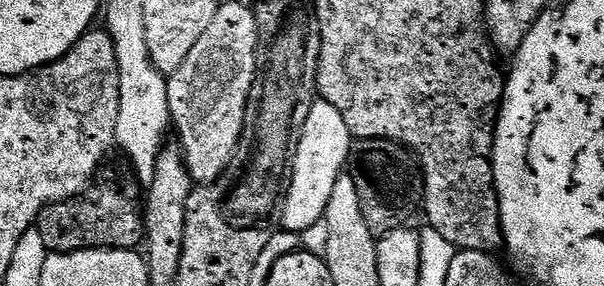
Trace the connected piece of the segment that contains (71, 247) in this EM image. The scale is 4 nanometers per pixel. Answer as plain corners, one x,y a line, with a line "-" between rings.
92,185
82,196
66,202
52,202
37,219
45,248
52,254
78,250
135,250
145,238
145,218
141,206
119,186

